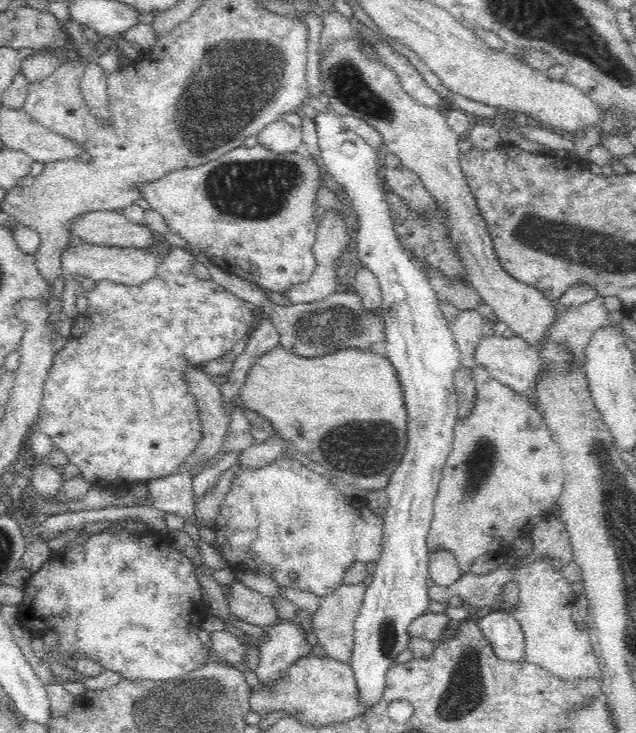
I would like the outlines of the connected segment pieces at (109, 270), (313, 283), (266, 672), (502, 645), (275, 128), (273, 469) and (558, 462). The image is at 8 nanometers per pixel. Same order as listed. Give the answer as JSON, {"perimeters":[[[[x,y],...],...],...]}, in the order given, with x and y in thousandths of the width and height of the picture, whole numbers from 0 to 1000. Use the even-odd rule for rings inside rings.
{"perimeters":[[[[127,329],[116,338],[105,333],[97,351],[97,367],[121,378],[145,381],[153,385],[182,385],[184,387],[212,390],[234,385],[247,377],[248,366],[256,355],[248,347],[231,340],[214,337],[175,337]]],[[[538,284],[535,289],[536,293],[528,293],[528,291],[522,288],[509,288],[508,296],[505,296],[502,302],[497,327],[491,337],[491,344],[497,353],[497,366],[494,366],[489,379],[484,379],[481,386],[459,390],[459,393],[440,402],[453,407],[456,416],[506,411],[528,400],[531,386],[528,382],[530,372],[527,371],[527,364],[531,356],[544,351],[544,344],[549,344],[547,338],[550,338],[557,330],[557,323],[544,311],[544,303],[541,302],[541,296],[538,296]]],[[[469,831],[464,850],[442,846],[421,868],[407,877],[407,905],[401,917],[412,936],[428,939],[447,914],[453,914],[465,899],[480,896],[491,889],[491,881],[475,865],[469,850],[481,844],[483,836]]],[[[783,831],[750,844],[777,891],[794,902],[818,902],[824,895],[824,861],[808,839]]],[[[443,162],[417,172],[404,184],[404,191],[423,206],[437,210],[473,205],[476,199],[473,176]]],[[[437,623],[428,633],[401,640],[377,640],[363,656],[360,671],[338,707],[343,750],[360,772],[423,783],[434,797],[509,814],[539,797],[544,779],[557,767],[586,774],[601,757],[602,705],[557,685],[520,660],[516,652],[491,644],[472,628]]],[[[750,497],[742,503],[742,513],[747,518],[748,554],[742,559],[742,565],[736,570],[723,570],[717,576],[717,589],[714,589],[714,603],[711,603],[711,614],[708,615],[704,628],[698,634],[698,644],[690,658],[686,679],[681,685],[681,708],[676,716],[676,723],[671,729],[673,754],[679,757],[687,752],[706,752],[717,760],[720,765],[722,779],[725,786],[739,783],[739,772],[745,769],[747,764],[761,760],[763,756],[777,754],[783,759],[794,759],[802,753],[802,745],[811,739],[811,734],[832,733],[840,718],[846,712],[858,708],[874,692],[874,682],[884,671],[884,666],[890,659],[884,623],[881,619],[879,606],[868,598],[866,587],[862,580],[855,578],[854,568],[844,559],[833,555],[833,547],[827,546],[819,538],[805,532],[792,523],[785,523],[774,512],[767,509],[764,501]]]]}

